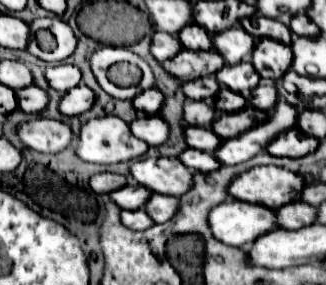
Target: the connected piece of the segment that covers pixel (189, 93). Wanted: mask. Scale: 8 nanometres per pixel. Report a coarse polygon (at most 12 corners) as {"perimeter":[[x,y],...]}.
{"perimeter":[[213,76],[181,82],[191,100],[207,100],[219,92]]}

